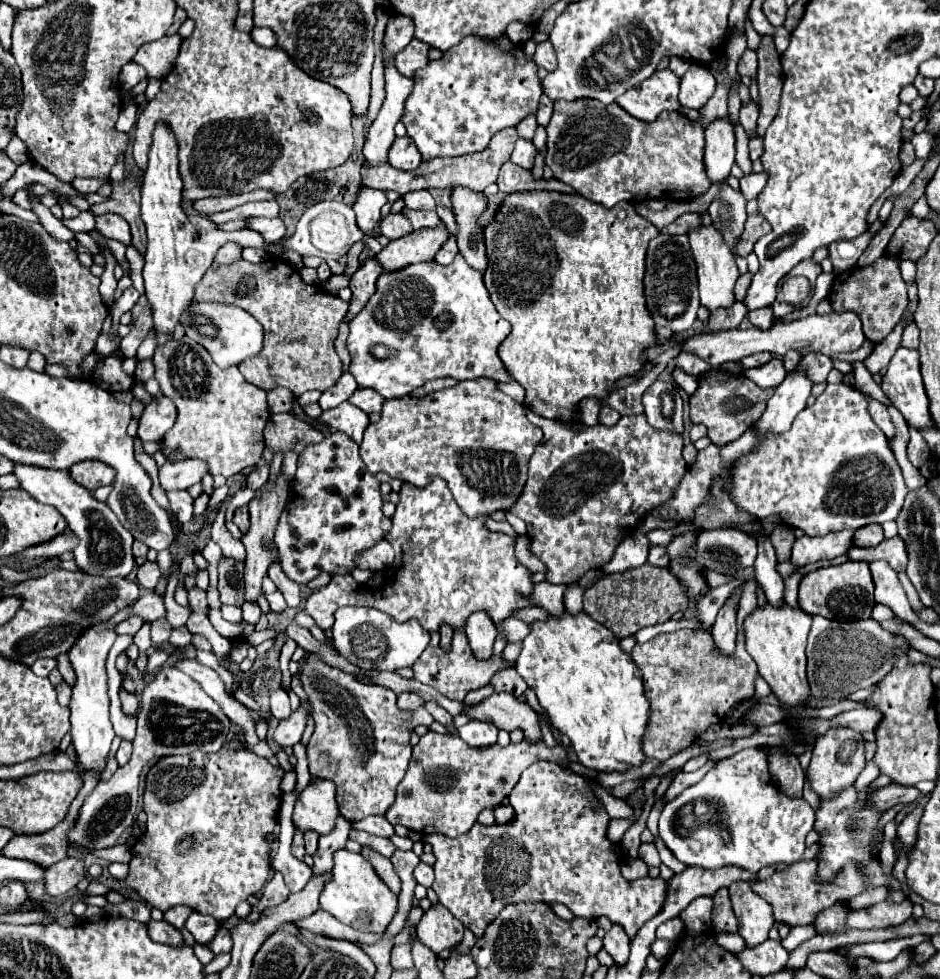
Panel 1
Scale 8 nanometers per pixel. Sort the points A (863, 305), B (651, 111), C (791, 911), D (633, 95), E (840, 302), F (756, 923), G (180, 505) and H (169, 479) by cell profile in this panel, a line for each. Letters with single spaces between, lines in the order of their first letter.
A E
B D
C
F
G
H

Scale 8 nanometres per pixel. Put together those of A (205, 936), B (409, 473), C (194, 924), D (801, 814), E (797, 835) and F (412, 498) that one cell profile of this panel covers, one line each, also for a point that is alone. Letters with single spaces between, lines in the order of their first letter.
A C
B
D E
F

